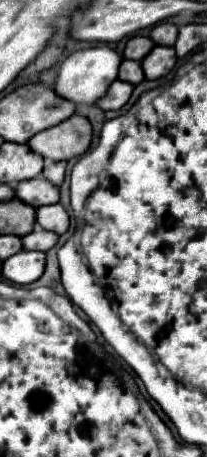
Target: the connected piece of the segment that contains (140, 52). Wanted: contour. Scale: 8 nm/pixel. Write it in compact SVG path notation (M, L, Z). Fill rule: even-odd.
M133 36L133 38L129 38L129 42L127 42L127 46L125 46L123 58L141 62L141 60L153 50L153 46L155 46L155 44L153 44L151 38L145 38L145 36Z

